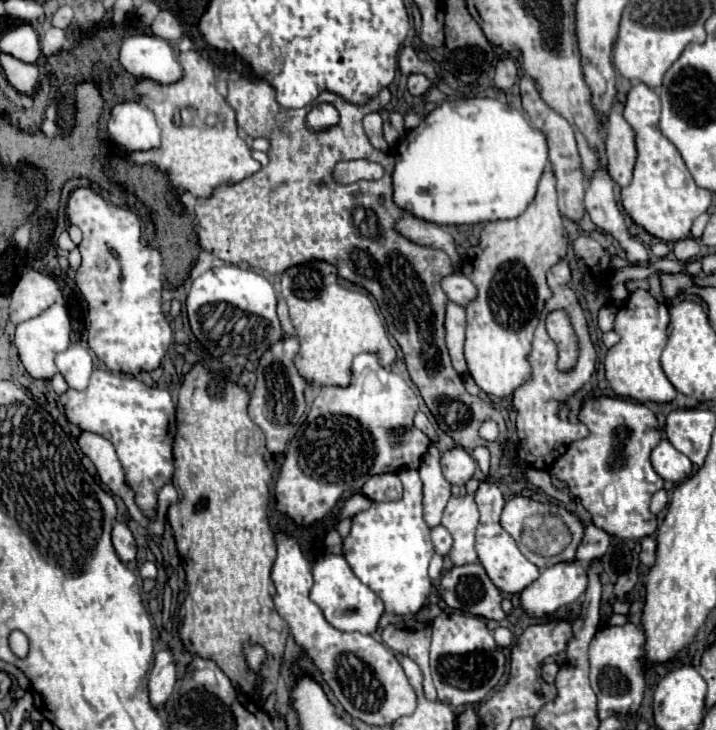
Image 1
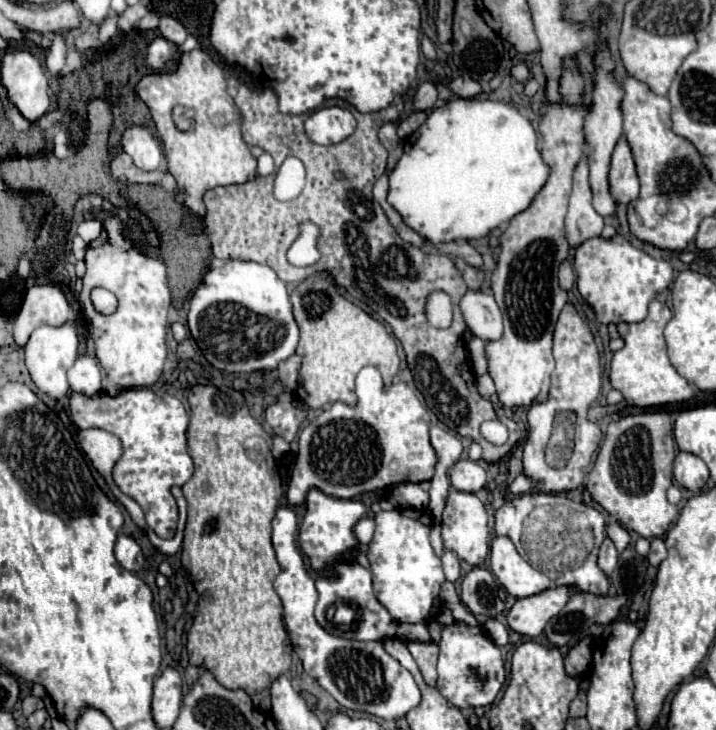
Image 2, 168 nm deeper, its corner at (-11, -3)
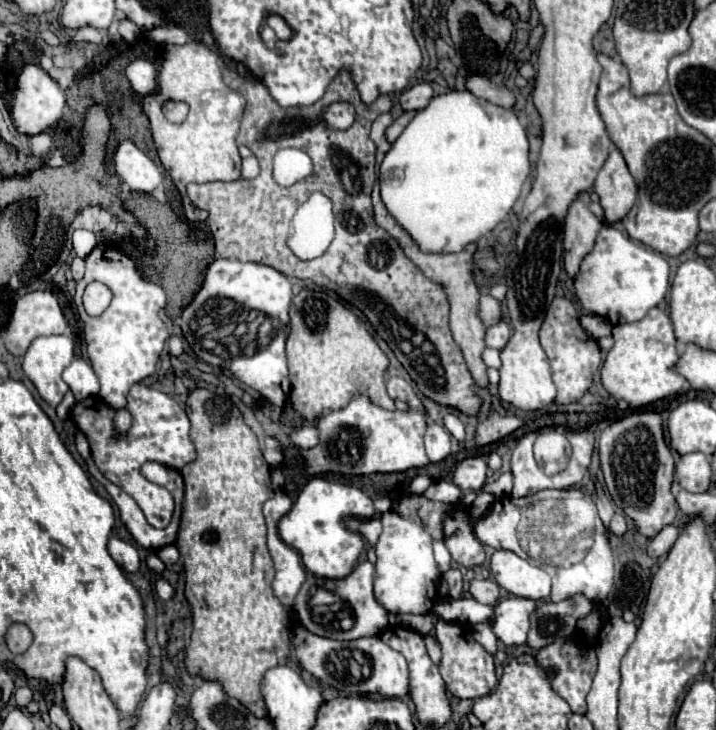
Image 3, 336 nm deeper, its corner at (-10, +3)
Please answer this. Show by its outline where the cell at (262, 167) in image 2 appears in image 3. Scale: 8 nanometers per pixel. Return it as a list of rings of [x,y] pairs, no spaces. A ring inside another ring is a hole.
[[[250,155],[248,159],[242,161],[242,177],[244,179],[254,179],[258,173],[260,173],[260,163],[254,155]]]

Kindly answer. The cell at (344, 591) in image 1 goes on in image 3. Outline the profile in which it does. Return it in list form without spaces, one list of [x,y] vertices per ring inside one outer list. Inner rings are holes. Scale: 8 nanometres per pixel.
[[[362,561],[354,567],[354,571],[344,577],[344,579],[318,579],[314,575],[308,575],[306,583],[302,585],[300,593],[298,593],[298,601],[296,601],[296,611],[298,611],[298,617],[302,621],[302,625],[312,631],[312,633],[318,633],[322,637],[330,637],[330,639],[340,639],[340,641],[352,641],[352,639],[360,639],[360,637],[368,637],[368,635],[380,635],[386,627],[390,627],[390,613],[376,601],[374,593],[372,593],[372,579],[374,579],[374,565],[370,561]],[[318,587],[324,587],[328,589],[330,593],[338,595],[342,601],[346,601],[354,615],[342,615],[342,623],[316,623],[312,619],[312,613],[310,613],[310,597],[312,597],[312,591],[318,589]]]

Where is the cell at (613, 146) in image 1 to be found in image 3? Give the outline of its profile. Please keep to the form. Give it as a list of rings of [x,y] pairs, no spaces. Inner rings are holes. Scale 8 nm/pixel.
[[[614,147],[602,165],[594,191],[600,195],[600,205],[606,211],[606,221],[620,221],[636,203],[636,183],[628,171],[628,165],[622,153]]]

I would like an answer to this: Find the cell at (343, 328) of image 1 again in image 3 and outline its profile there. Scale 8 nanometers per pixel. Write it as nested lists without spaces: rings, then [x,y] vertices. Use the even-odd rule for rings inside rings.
[[[302,289],[298,295],[294,295],[292,307],[290,307],[290,335],[286,339],[286,355],[288,355],[290,383],[292,383],[290,403],[308,421],[314,421],[324,411],[342,409],[350,403],[352,393],[354,393],[354,387],[350,381],[352,373],[358,373],[360,377],[364,377],[364,391],[376,405],[382,405],[384,409],[394,409],[394,401],[388,397],[386,383],[384,383],[384,373],[390,363],[386,353],[378,347],[376,339],[368,333],[366,325],[348,307],[344,307],[338,299],[332,299],[328,295],[328,291]]]

